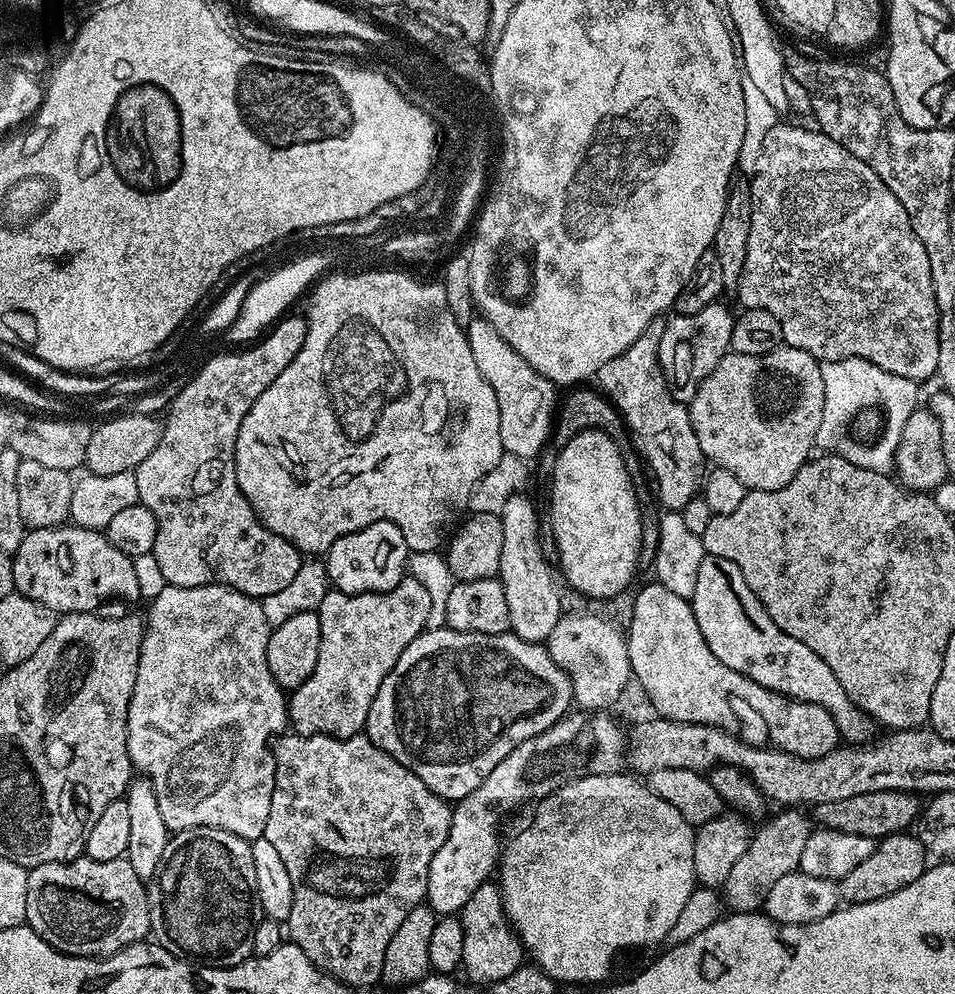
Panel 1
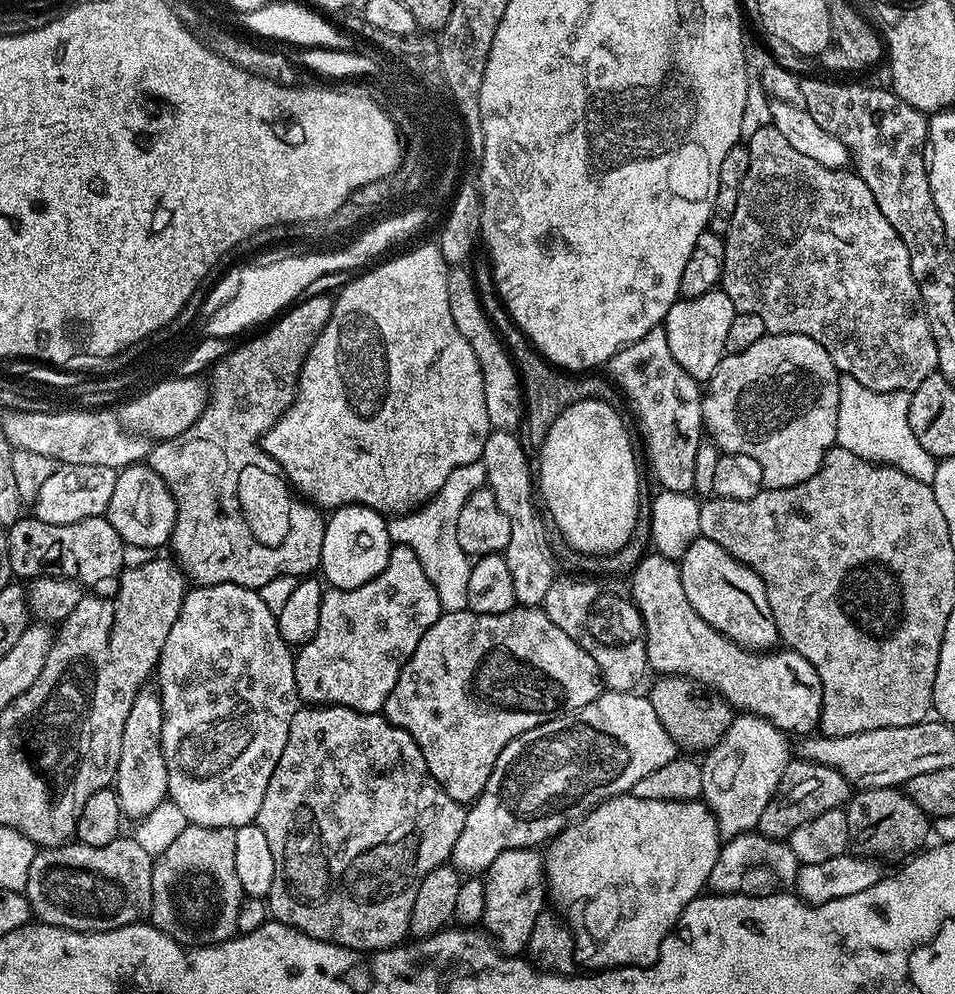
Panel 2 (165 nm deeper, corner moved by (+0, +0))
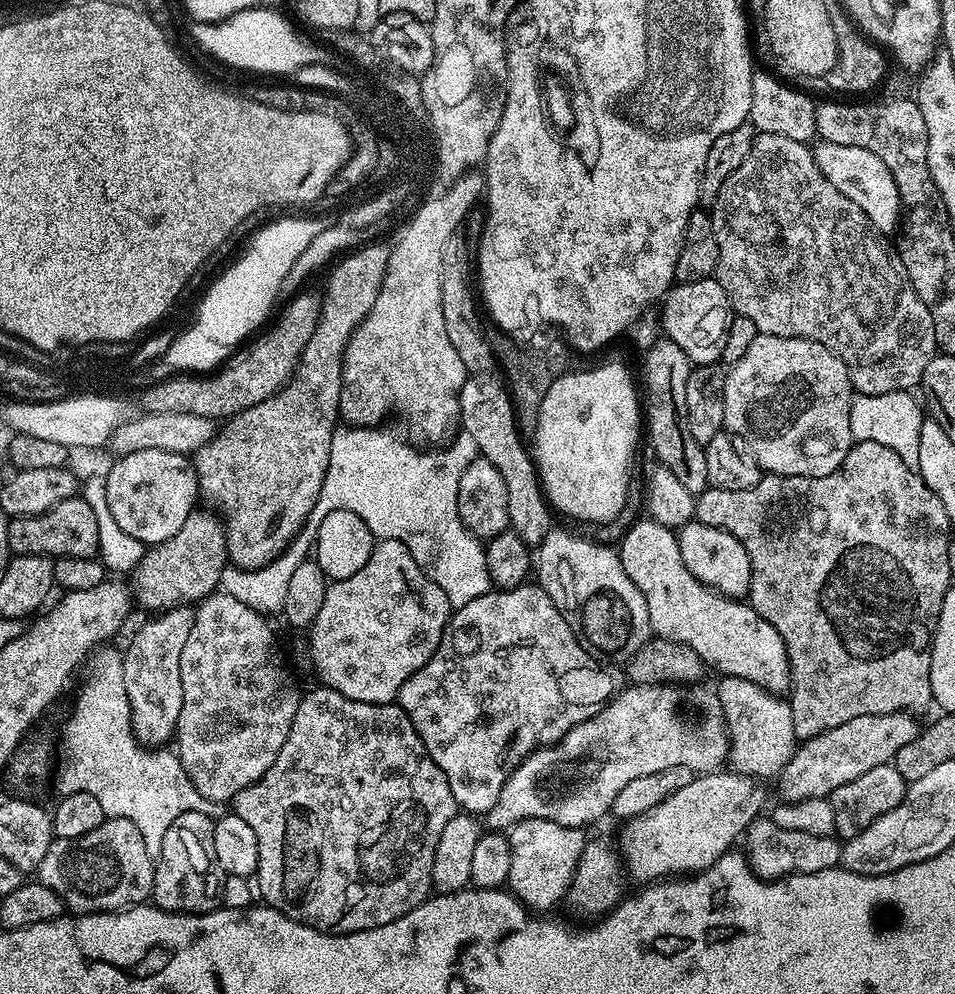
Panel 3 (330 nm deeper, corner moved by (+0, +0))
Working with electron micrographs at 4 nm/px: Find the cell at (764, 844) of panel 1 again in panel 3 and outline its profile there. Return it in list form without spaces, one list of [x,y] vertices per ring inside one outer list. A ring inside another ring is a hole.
[[[907,712],[850,718],[850,722],[834,726],[834,730],[826,730],[812,740],[803,741],[792,753],[788,765],[780,771],[779,799],[785,804],[793,804],[810,798],[826,798],[838,790],[838,786],[846,786],[846,782],[854,782],[854,778],[866,774],[866,770],[893,763],[898,750],[914,742],[920,732],[921,725],[916,724],[916,720],[915,715]]]

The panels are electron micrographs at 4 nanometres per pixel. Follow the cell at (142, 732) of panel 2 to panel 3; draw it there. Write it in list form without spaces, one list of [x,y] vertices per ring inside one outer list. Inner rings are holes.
[[[181,606],[167,608],[165,612],[153,615],[132,636],[128,649],[123,649],[124,681],[126,682],[126,698],[130,698],[132,711],[132,733],[145,746],[164,746],[173,739],[178,722],[178,714],[182,714],[182,650],[186,647],[186,638],[190,638],[190,629],[194,626],[195,611],[191,607]]]

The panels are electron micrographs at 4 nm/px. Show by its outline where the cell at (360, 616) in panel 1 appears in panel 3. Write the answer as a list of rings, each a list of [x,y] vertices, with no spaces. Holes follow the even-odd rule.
[[[381,540],[373,543],[372,553],[370,554],[370,562],[366,562],[366,566],[362,566],[362,570],[358,570],[358,574],[350,574],[350,578],[342,578],[341,580],[331,581],[326,590],[326,599],[322,601],[322,610],[318,610],[318,618],[314,618],[308,636],[308,648],[312,651],[312,664],[316,667],[316,672],[320,675],[319,683],[326,688],[338,690],[338,694],[342,694],[351,700],[358,702],[370,702],[371,704],[391,704],[399,697],[402,686],[408,679],[412,677],[418,670],[422,670],[422,666],[426,666],[426,662],[430,662],[430,658],[434,654],[434,650],[438,650],[442,634],[448,625],[448,619],[453,614],[451,602],[446,598],[446,594],[442,590],[442,586],[438,586],[430,579],[426,573],[418,566],[418,562],[414,562],[414,558],[410,554],[410,550],[406,550],[406,546],[397,540]]]

